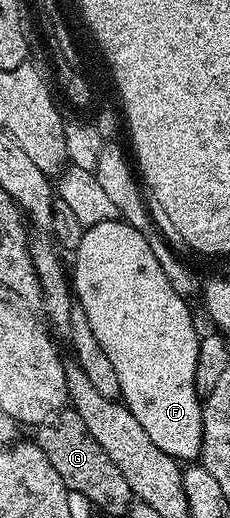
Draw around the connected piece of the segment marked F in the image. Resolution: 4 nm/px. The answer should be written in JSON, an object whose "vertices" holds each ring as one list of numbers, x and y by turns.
{"vertices":[[118,218,99,222,84,229,82,240,72,253,71,289,76,307,87,314,91,334,115,366,119,378,120,399,135,414,139,426,147,430,147,438,178,462,193,462,201,455,203,442,203,400,195,386,195,362,199,358,199,331,193,321,186,297,180,296,171,286,163,266,155,258,147,238,130,224]]}

